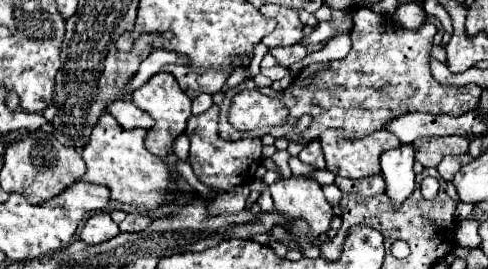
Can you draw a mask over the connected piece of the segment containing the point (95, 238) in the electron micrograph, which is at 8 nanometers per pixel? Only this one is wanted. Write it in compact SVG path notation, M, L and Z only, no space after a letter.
M103 211L91 215L81 231L81 239L87 245L103 243L115 235L119 235L119 225L109 217L109 213L103 213Z

